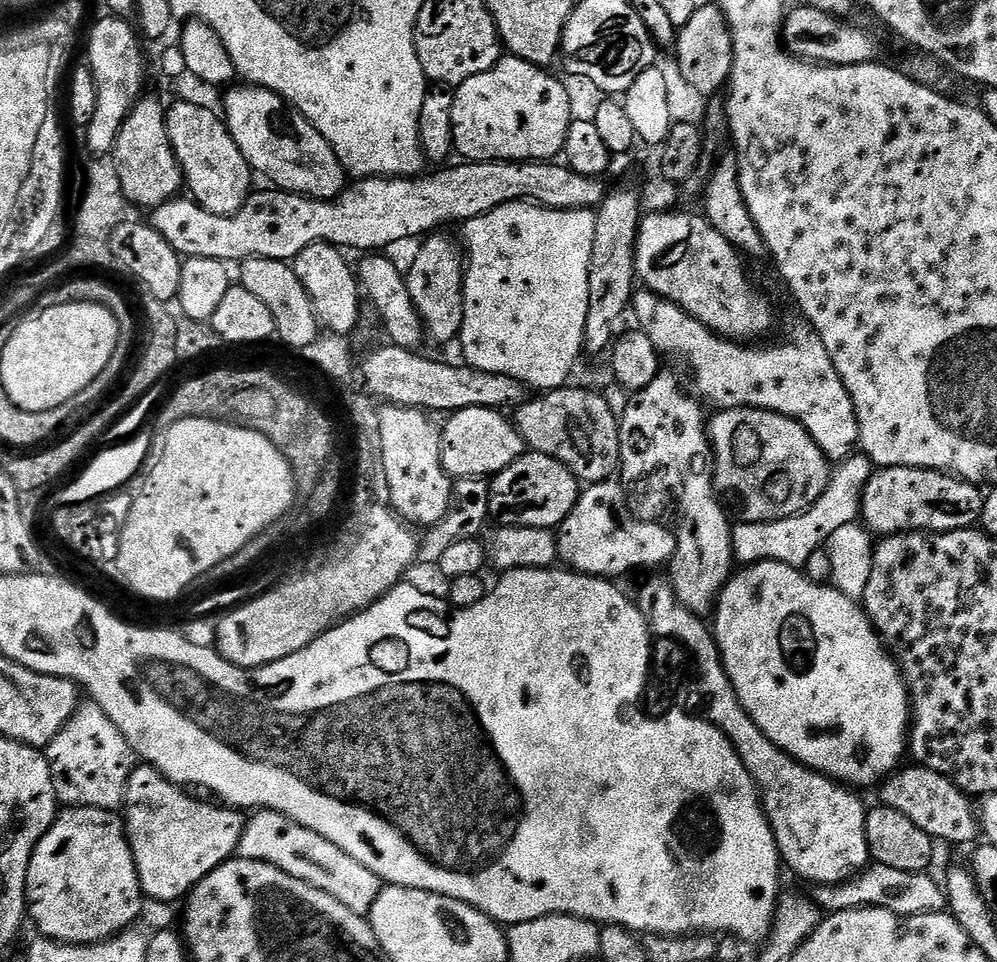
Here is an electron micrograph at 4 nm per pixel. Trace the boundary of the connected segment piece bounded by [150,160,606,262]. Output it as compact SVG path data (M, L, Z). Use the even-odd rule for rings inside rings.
M477 160L460 162L457 168L441 167L415 178L402 176L365 176L349 183L344 191L333 200L315 200L301 196L299 192L253 191L240 209L232 216L210 214L191 198L173 198L158 205L151 213L152 227L170 242L174 251L181 257L197 256L214 258L225 262L243 262L254 256L295 261L296 255L311 244L334 244L341 250L357 248L357 253L372 254L377 250L388 250L391 244L400 244L403 240L412 240L415 236L427 237L435 233L443 224L456 224L466 220L478 220L509 204L531 202L542 208L590 208L595 209L604 201L606 189L604 180L595 176L583 176L573 168L560 162L541 162L538 160Z

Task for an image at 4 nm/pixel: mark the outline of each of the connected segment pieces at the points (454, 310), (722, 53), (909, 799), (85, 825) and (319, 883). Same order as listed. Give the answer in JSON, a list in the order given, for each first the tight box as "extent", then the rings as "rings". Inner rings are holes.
[{"extent":[406,234,465,344],"rings":[[[432,234],[423,241],[424,244],[416,252],[416,257],[412,260],[412,265],[406,268],[406,279],[412,305],[416,307],[416,312],[424,320],[424,331],[429,341],[436,344],[448,344],[457,339],[460,335],[460,327],[464,321],[464,270],[465,261],[462,259],[461,249],[452,240],[440,236],[444,234]]]},{"extent":[674,3,734,97],"rings":[[[701,3],[697,7],[694,18],[690,18],[690,22],[686,22],[686,26],[678,29],[674,41],[674,53],[682,78],[690,86],[694,86],[694,90],[700,91],[704,97],[715,97],[712,95],[720,87],[723,89],[729,83],[732,74],[734,46],[726,18],[720,13],[715,3]]]},{"extent":[879,767,981,844],"rings":[[[901,767],[879,785],[879,803],[890,810],[898,810],[898,814],[906,814],[906,818],[910,818],[910,822],[914,822],[918,830],[926,830],[926,834],[932,837],[933,841],[968,844],[975,836],[979,837],[981,830],[978,812],[968,793],[962,791],[950,778],[934,770],[911,767]]]},{"extent":[26,807,146,944],"rings":[[[65,807],[57,815],[56,821],[46,830],[46,834],[38,842],[34,854],[30,858],[28,877],[26,878],[26,895],[28,895],[27,915],[36,923],[36,928],[41,937],[57,940],[59,944],[101,944],[103,940],[109,940],[120,932],[131,929],[132,924],[140,916],[140,911],[146,905],[146,897],[140,890],[138,882],[138,870],[134,866],[134,854],[128,845],[128,836],[124,832],[123,819],[115,811],[107,808],[69,808]]]},{"extent":[238,810,382,917],"rings":[[[256,810],[247,817],[238,856],[242,860],[261,860],[278,866],[286,874],[326,890],[326,894],[338,898],[346,910],[354,910],[354,914],[363,917],[371,913],[372,903],[378,898],[382,887],[380,877],[362,866],[362,862],[350,858],[350,854],[334,846],[334,842],[322,838],[314,830],[295,824],[281,812]]]}]

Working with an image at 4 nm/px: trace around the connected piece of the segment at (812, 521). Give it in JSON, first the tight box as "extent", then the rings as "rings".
{"extent":[732,454,874,569],"rings":[[[853,454],[839,461],[831,469],[826,490],[805,512],[794,514],[774,522],[757,524],[732,524],[732,554],[740,566],[758,564],[761,560],[773,560],[788,564],[792,568],[803,569],[804,563],[814,554],[814,550],[824,548],[830,534],[847,524],[857,523],[860,516],[860,499],[866,482],[872,477],[874,465],[867,456]]]}

